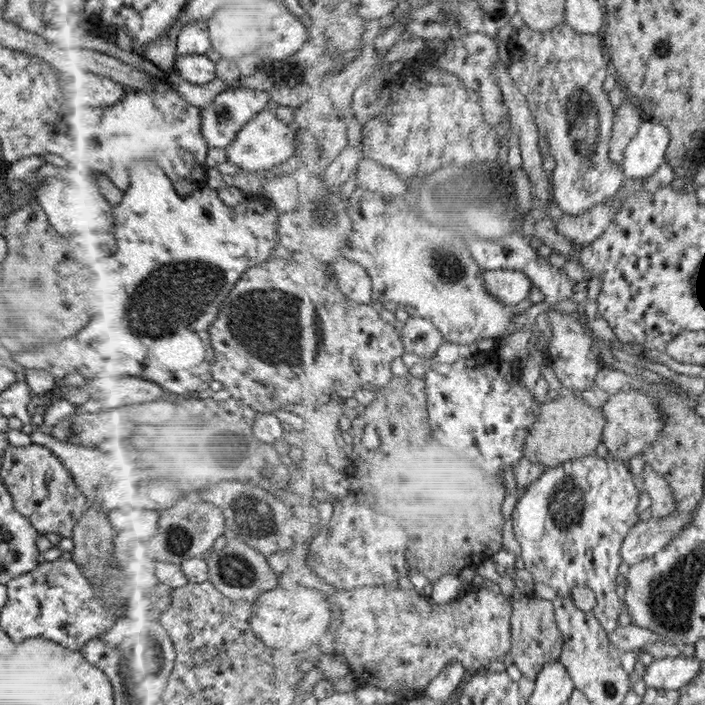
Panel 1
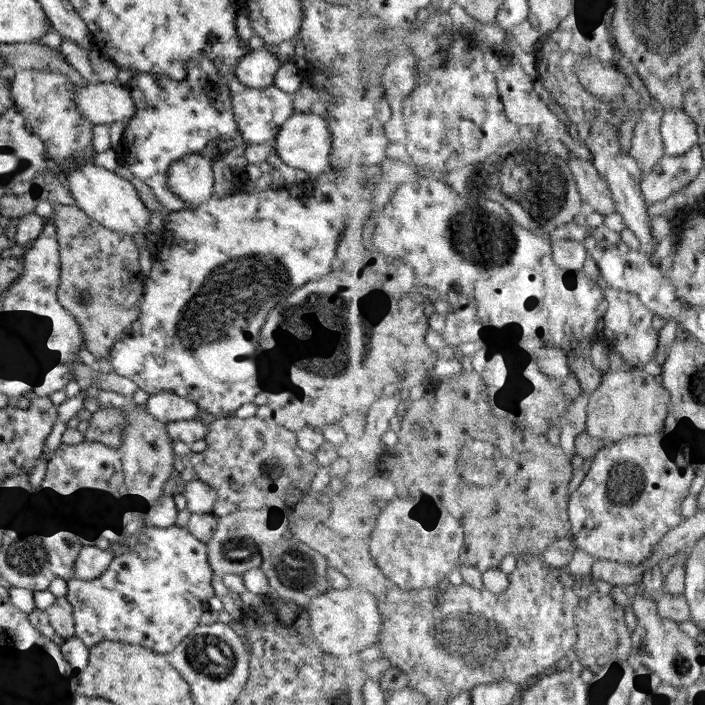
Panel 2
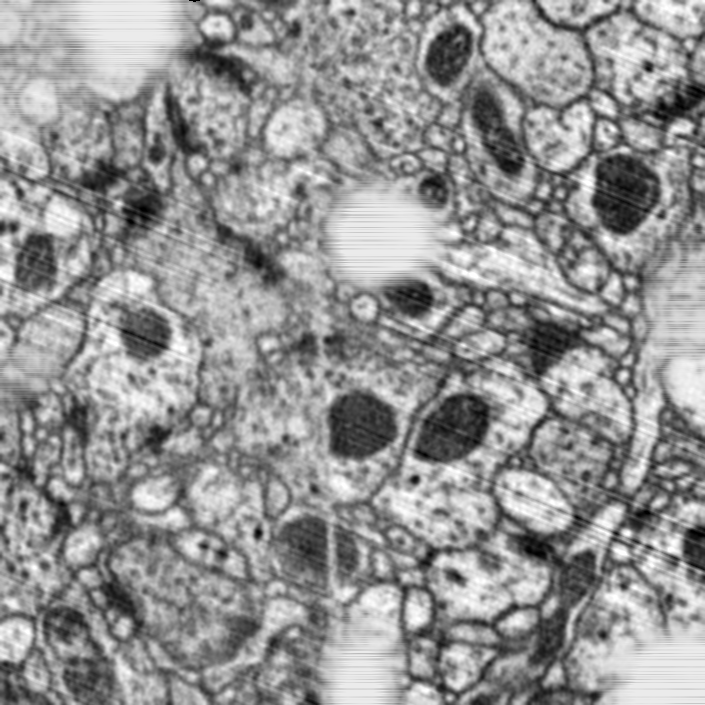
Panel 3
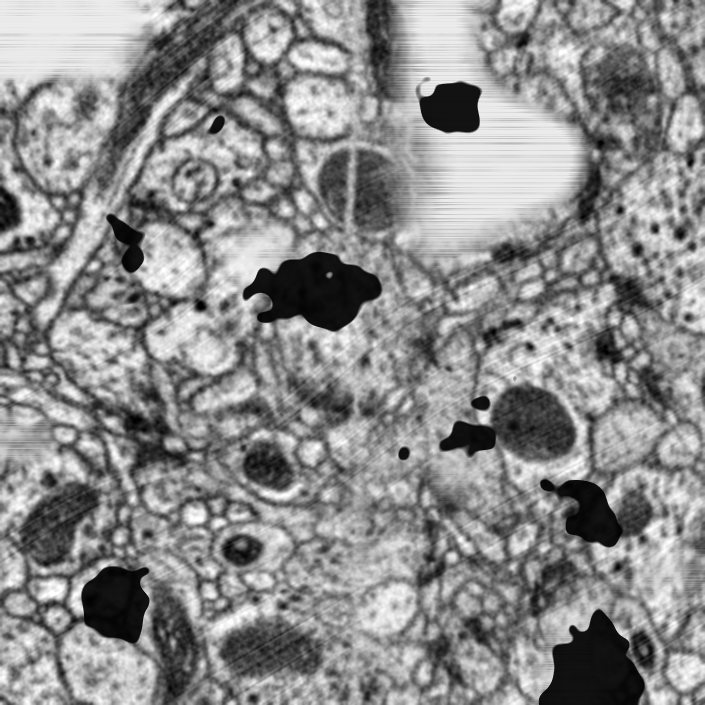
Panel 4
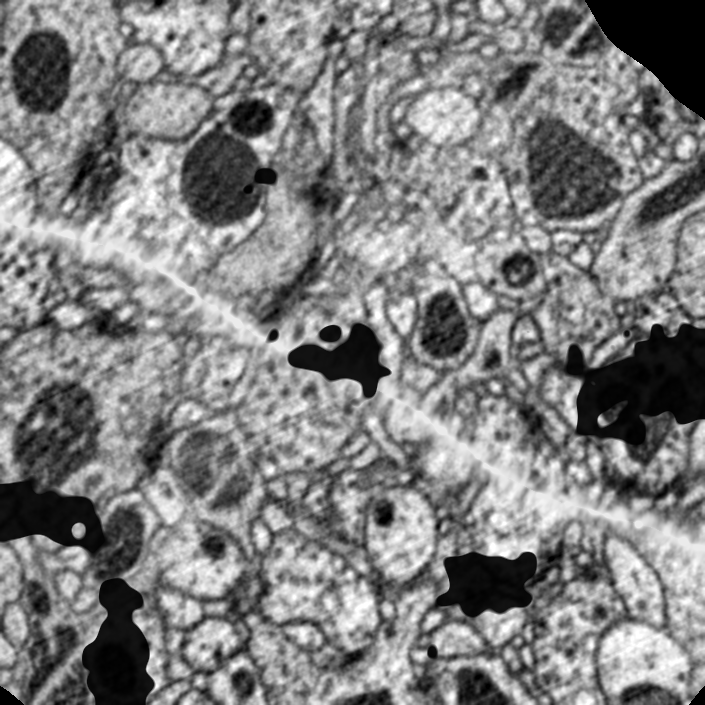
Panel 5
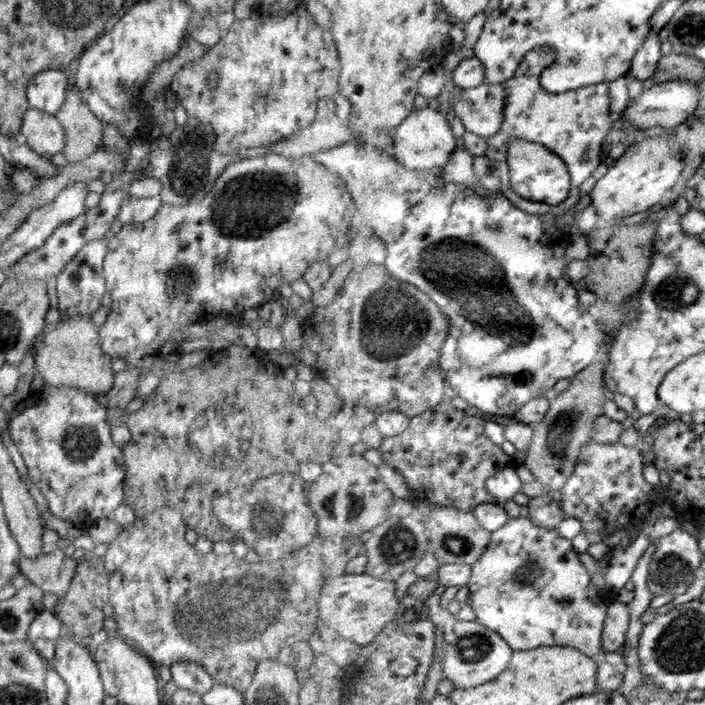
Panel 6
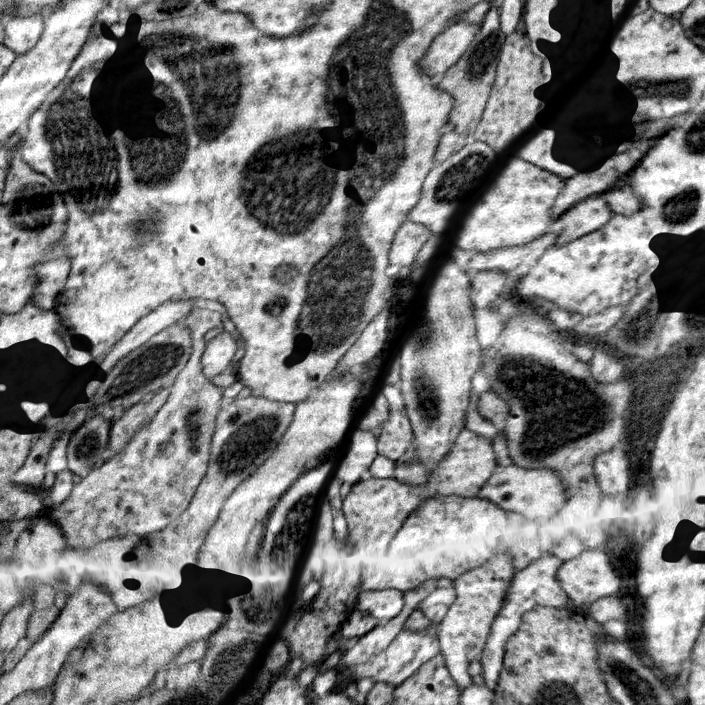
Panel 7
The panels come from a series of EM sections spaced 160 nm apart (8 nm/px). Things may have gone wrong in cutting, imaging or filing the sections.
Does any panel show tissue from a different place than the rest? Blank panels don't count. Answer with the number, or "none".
7

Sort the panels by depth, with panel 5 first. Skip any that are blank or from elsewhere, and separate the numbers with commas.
5, 4, 3, 1, 2, 6

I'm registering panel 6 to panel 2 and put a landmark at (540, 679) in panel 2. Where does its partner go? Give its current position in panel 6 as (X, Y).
(142, 646)

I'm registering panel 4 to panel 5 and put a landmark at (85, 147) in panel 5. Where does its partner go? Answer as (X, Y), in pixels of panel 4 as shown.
(658, 375)

